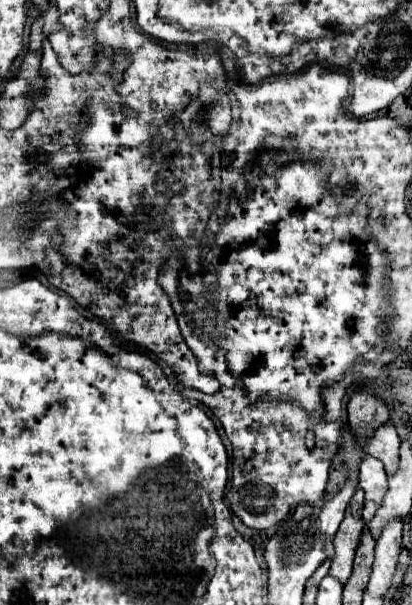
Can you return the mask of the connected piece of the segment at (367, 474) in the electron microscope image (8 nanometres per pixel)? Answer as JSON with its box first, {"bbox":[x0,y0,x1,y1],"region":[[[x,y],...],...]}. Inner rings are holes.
{"bbox":[358,455,388,523],"region":[[[364,455],[362,463],[360,463],[358,479],[360,479],[360,487],[366,493],[366,501],[364,501],[364,507],[362,507],[362,517],[364,517],[366,523],[370,523],[372,515],[376,513],[376,507],[380,507],[380,499],[384,497],[384,491],[388,489],[384,465],[378,459],[374,459],[370,455]]]}

